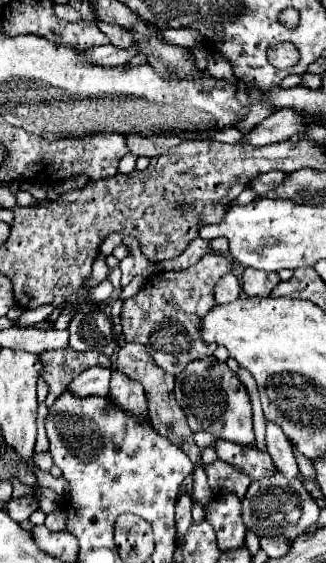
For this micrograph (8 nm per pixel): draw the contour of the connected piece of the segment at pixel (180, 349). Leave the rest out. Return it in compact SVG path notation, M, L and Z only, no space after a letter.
M205 254L195 266L181 270L181 272L157 272L147 278L143 288L133 296L123 302L121 308L121 326L123 326L123 338L127 342L141 342L149 354L155 358L155 362L169 374L179 374L191 360L195 358L205 358L215 352L215 344L207 344L201 338L201 320L205 314L215 306L213 298L213 288L219 282L221 276L231 272L231 260L225 258L223 254Z

